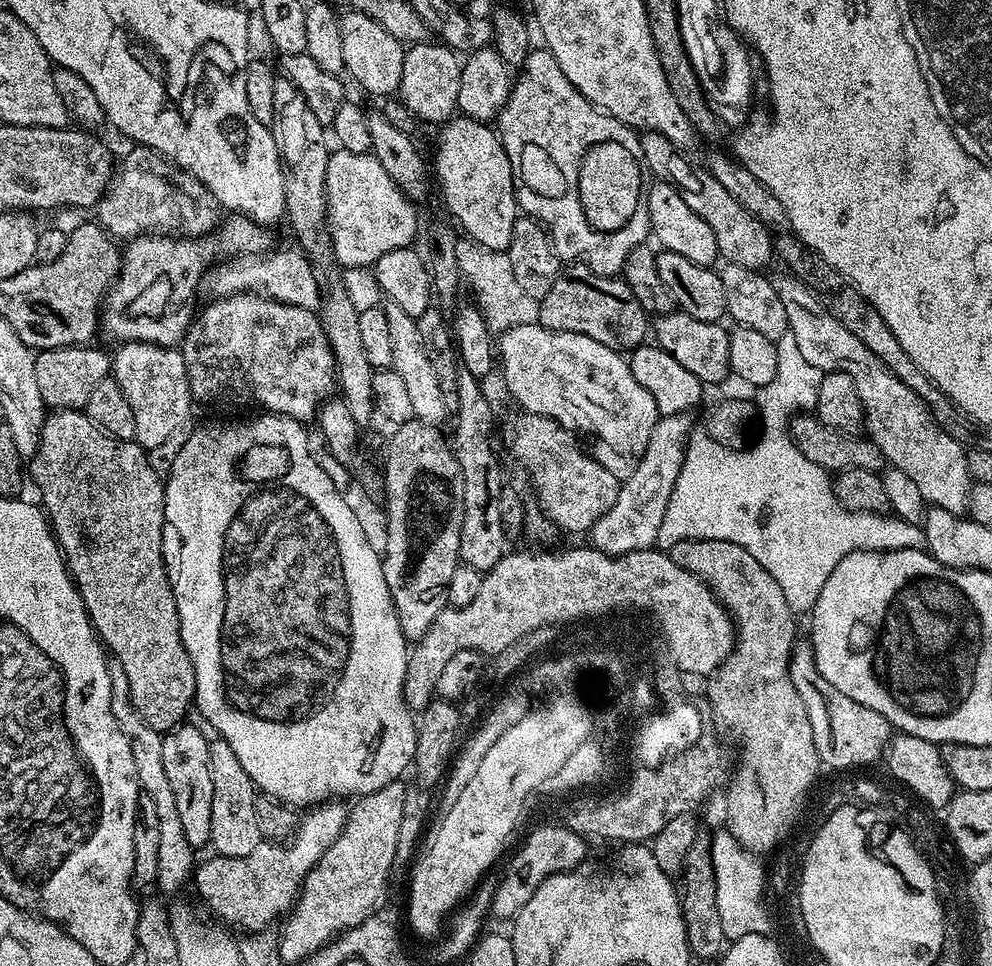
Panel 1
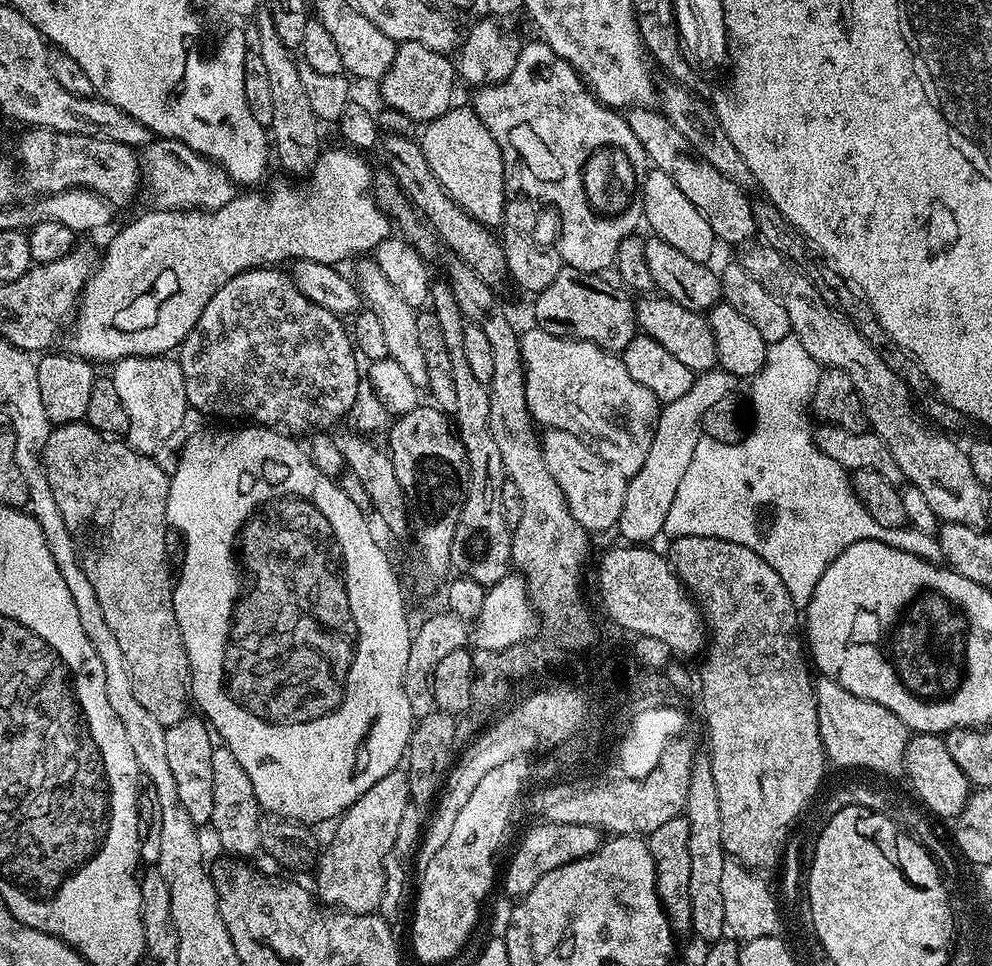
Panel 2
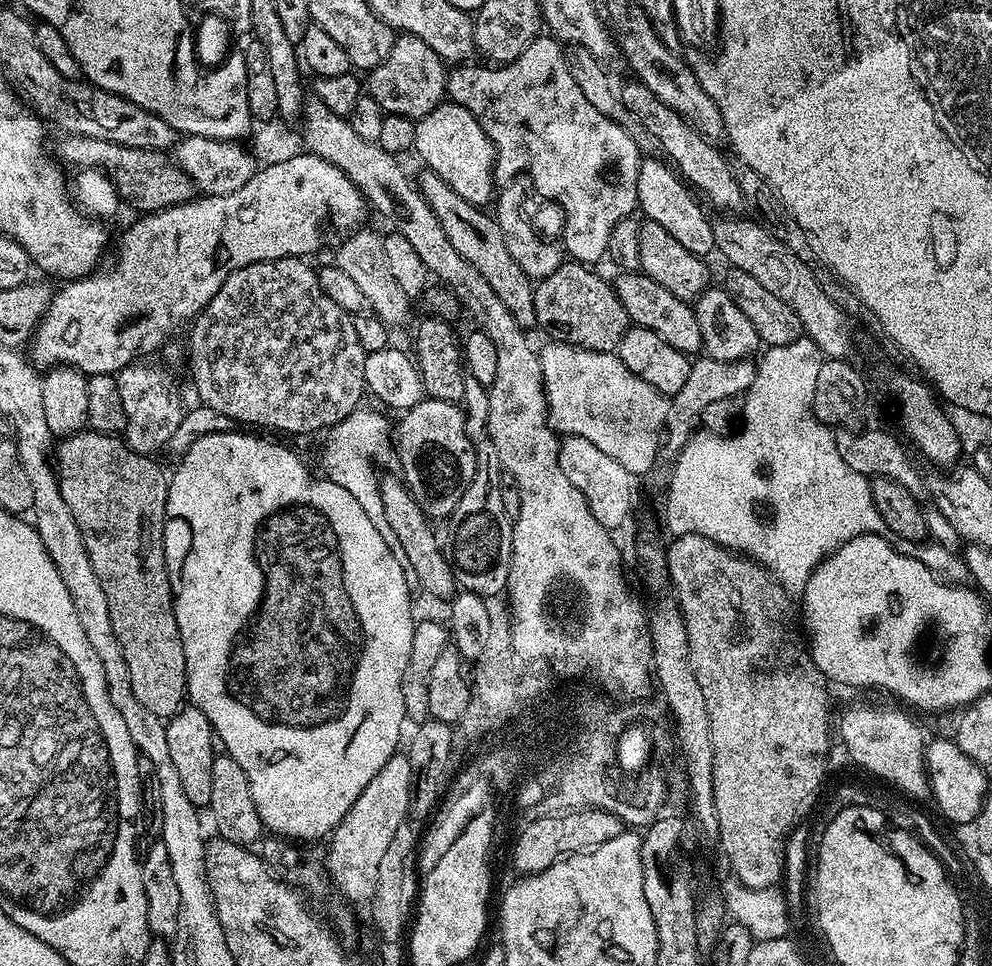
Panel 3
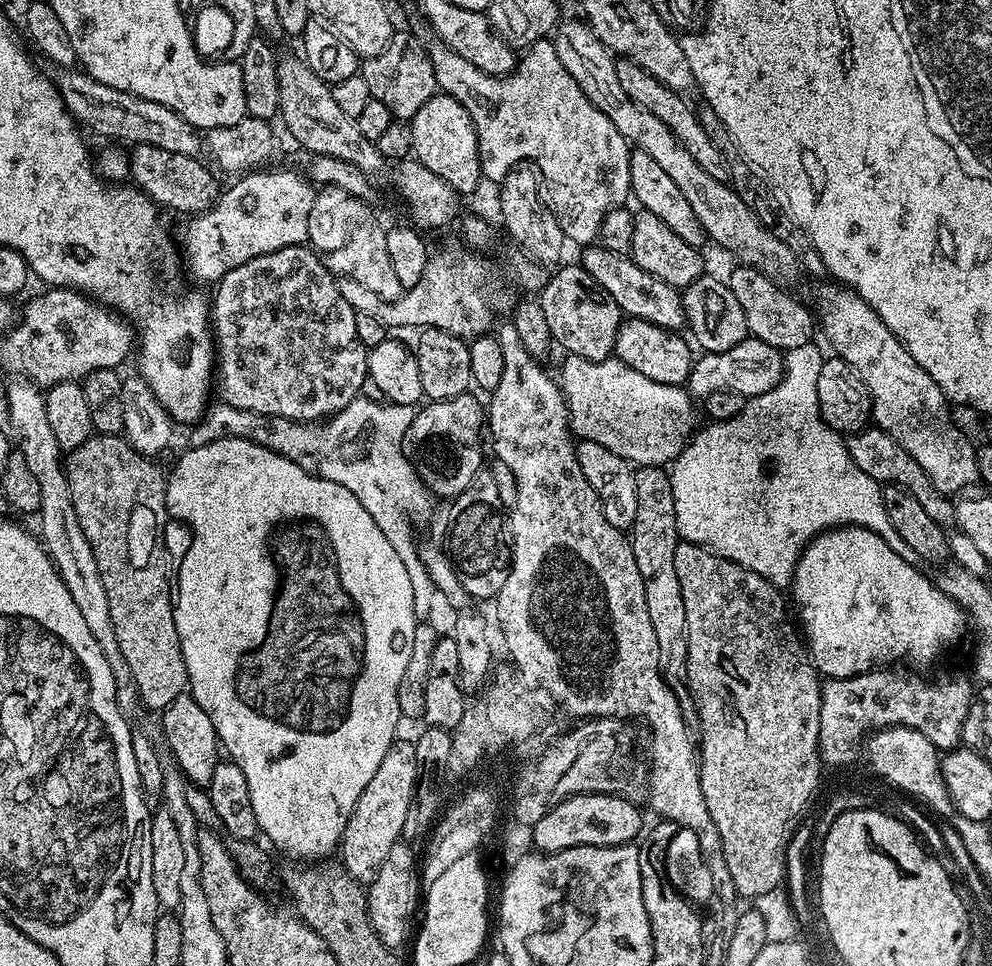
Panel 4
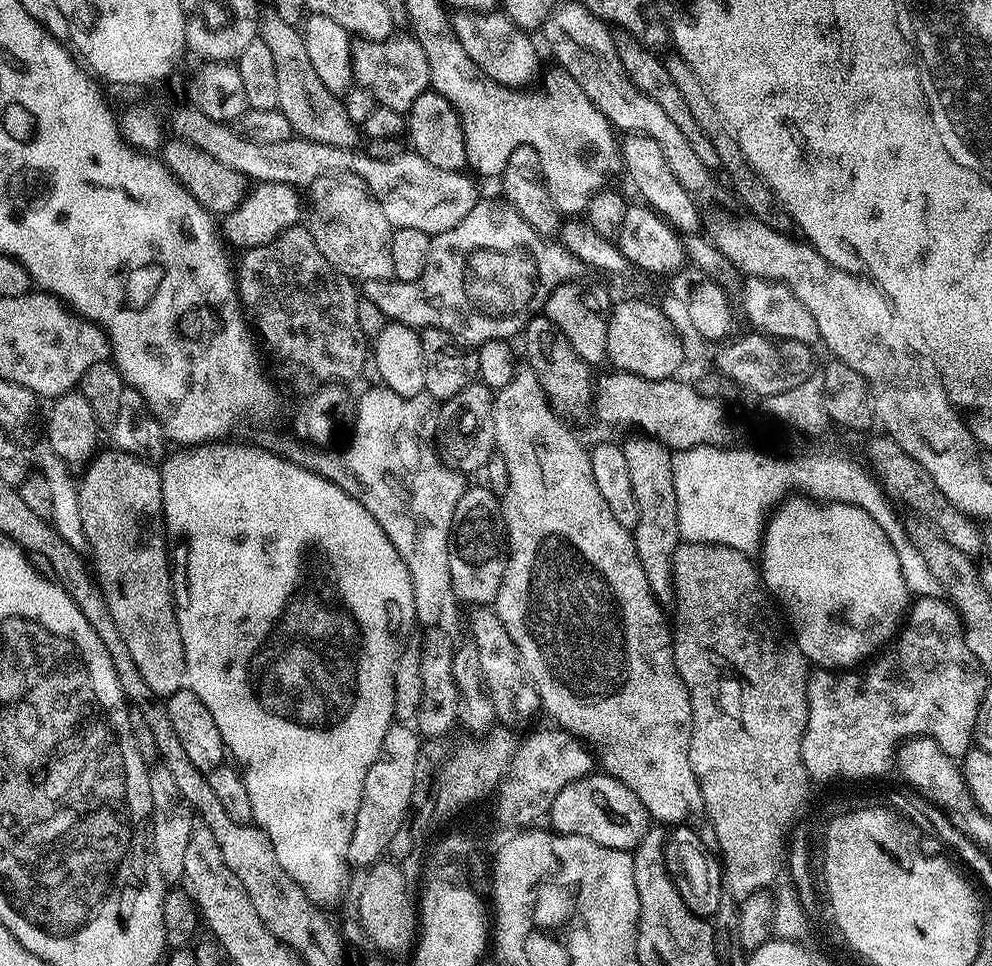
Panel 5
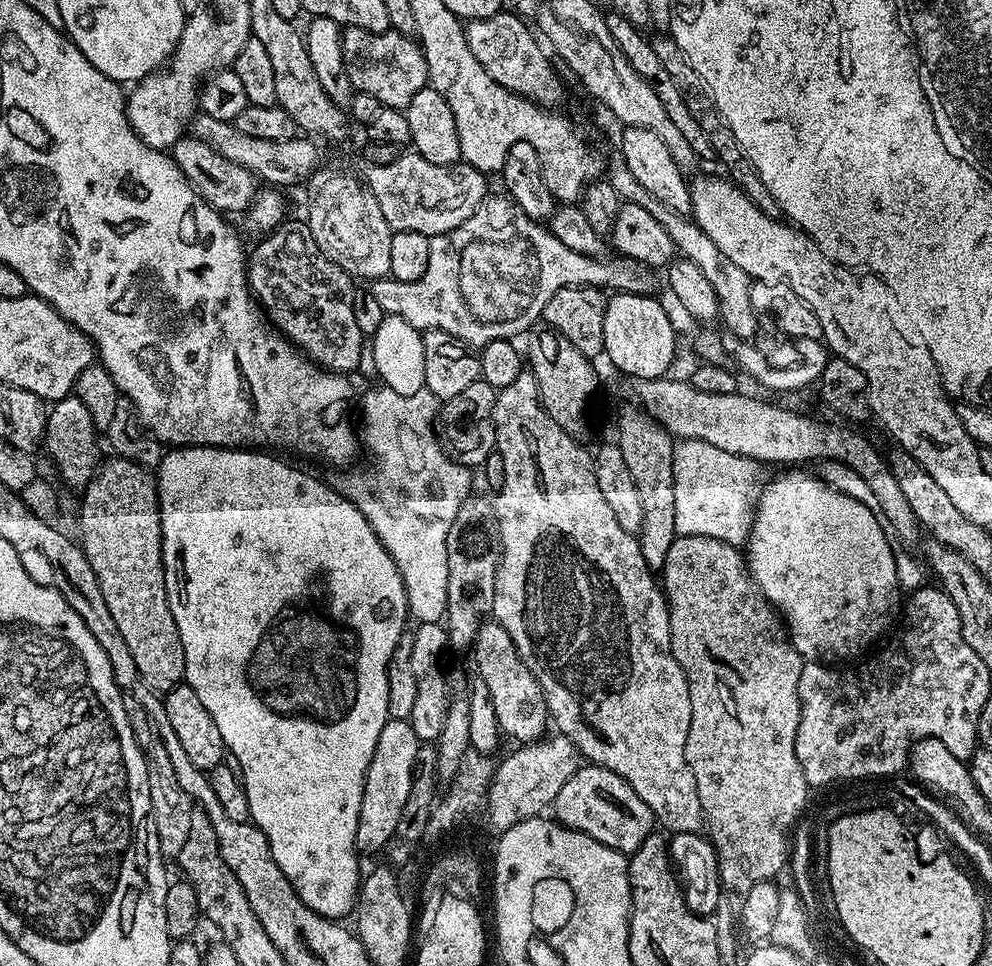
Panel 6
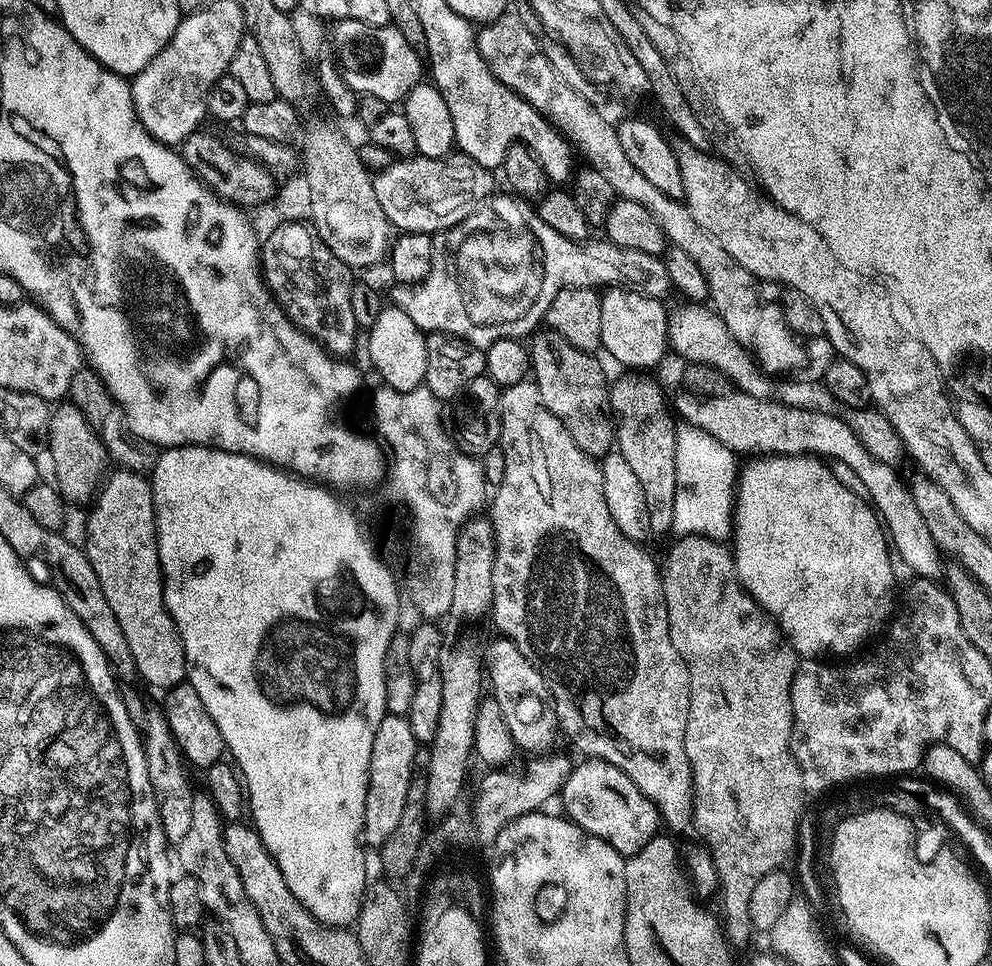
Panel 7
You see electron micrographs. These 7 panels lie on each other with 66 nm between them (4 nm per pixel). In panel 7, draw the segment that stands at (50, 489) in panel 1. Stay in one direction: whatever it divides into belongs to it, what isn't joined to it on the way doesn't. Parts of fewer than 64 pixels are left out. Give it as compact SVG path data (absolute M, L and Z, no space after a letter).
M114 472L105 479L91 505L93 508L88 516L88 533L82 539L82 547L88 555L90 566L94 566L94 574L98 574L98 582L102 582L102 594L106 594L106 602L110 602L110 607L114 609L114 618L118 618L122 634L126 634L130 654L134 654L137 677L141 681L144 679L152 688L167 690L185 683L188 667L178 626L164 601L164 572L160 569L156 541L156 507L152 501L152 485L139 472Z

